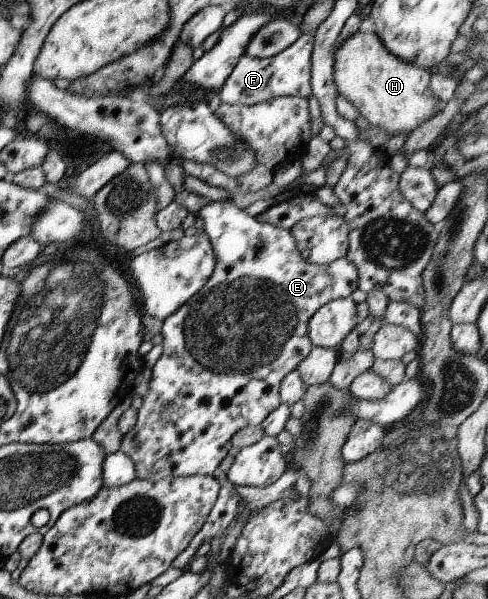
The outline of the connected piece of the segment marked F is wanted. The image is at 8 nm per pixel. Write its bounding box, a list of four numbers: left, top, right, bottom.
[218,34,314,107]

